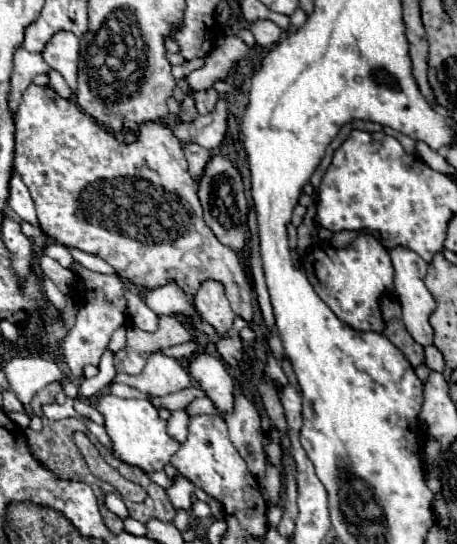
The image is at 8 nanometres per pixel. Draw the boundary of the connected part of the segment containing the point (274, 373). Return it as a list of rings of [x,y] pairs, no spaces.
[[[268,351],[268,355],[266,355],[266,367],[264,367],[264,371],[268,373],[268,377],[270,377],[272,381],[278,381],[280,385],[286,383],[286,375],[284,375],[278,359],[276,359],[270,351]]]

